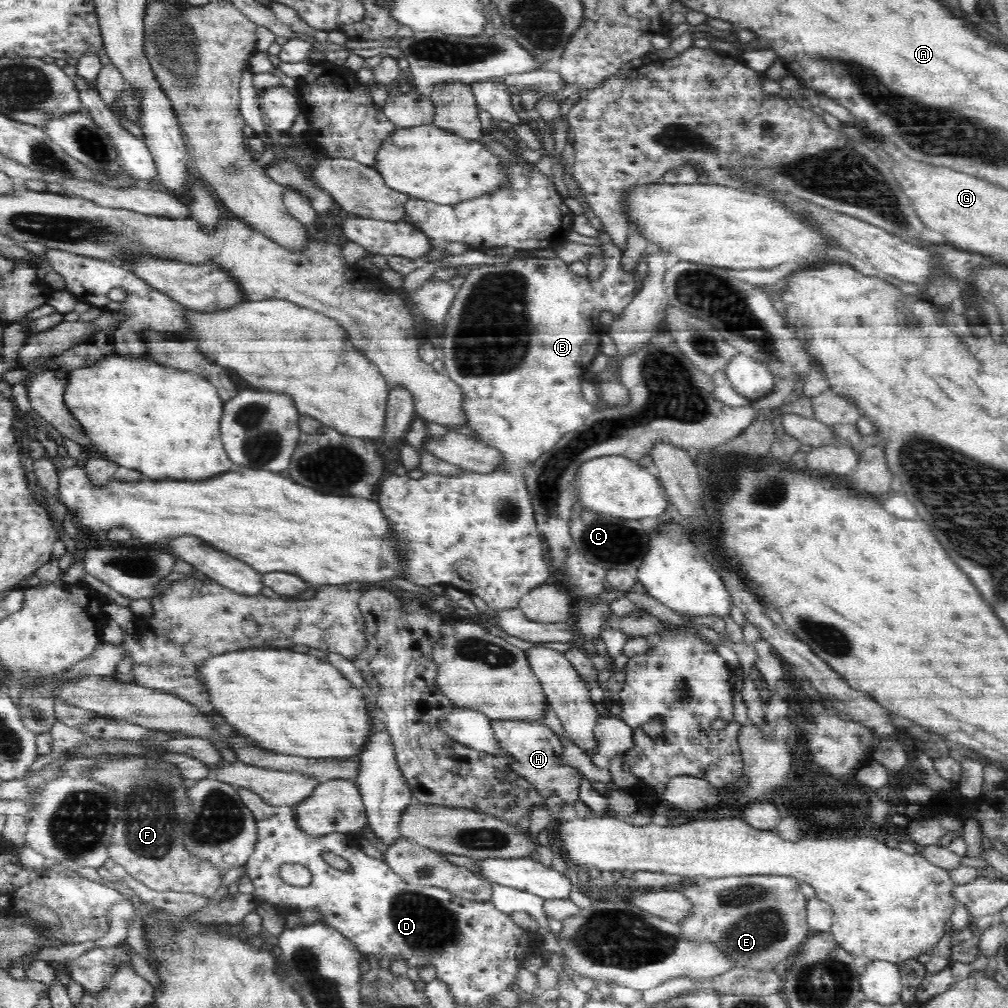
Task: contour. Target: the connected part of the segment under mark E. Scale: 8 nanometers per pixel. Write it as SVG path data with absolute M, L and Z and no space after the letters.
M771 874L700 879L696 884L688 884L682 888L682 895L692 903L692 912L684 922L679 923L683 938L698 944L714 944L724 956L734 961L734 967L775 971L786 963L812 934L807 924L807 901L800 885L801 882L794 877Z

